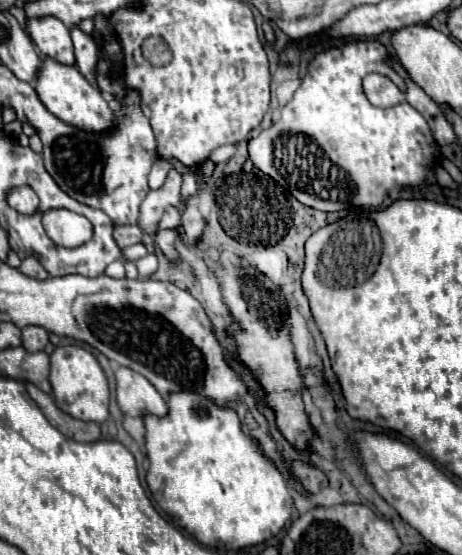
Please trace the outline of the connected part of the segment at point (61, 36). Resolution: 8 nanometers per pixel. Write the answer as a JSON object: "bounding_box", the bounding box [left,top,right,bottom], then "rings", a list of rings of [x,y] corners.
{"bounding_box":[26,16,76,64],"rings":[[[52,16],[40,20],[28,20],[26,30],[34,38],[42,56],[48,56],[60,64],[76,64],[70,30],[60,20]]]}

